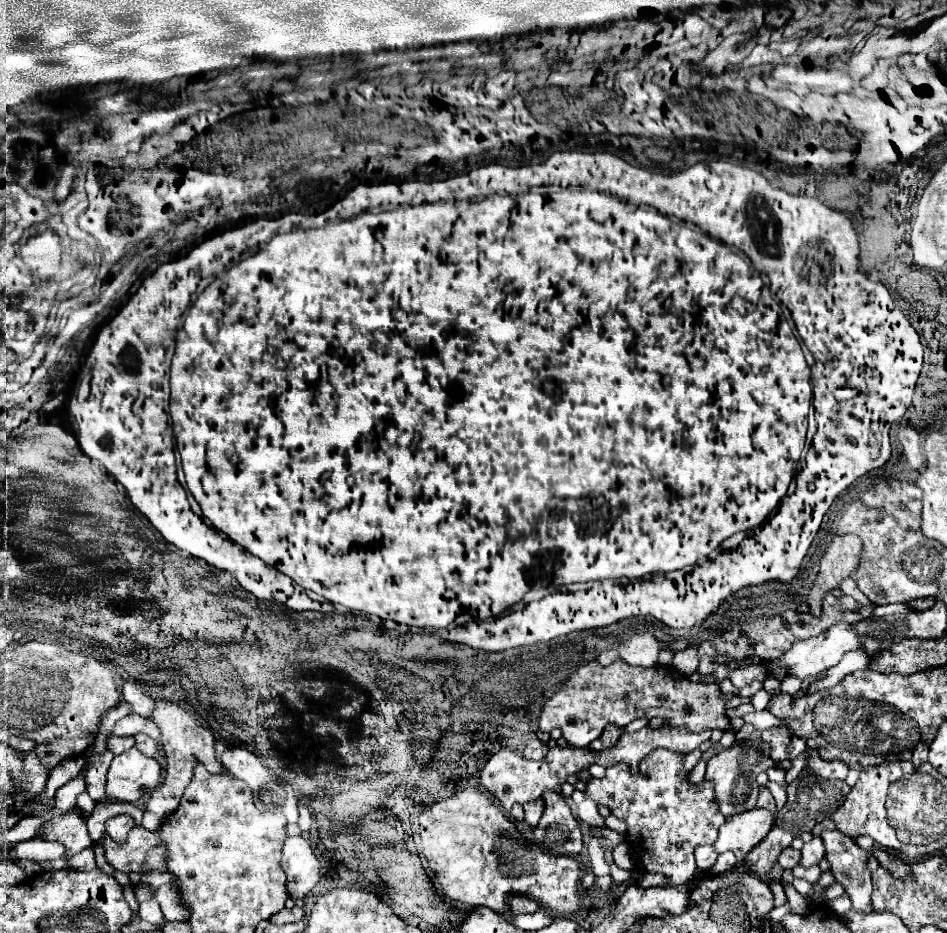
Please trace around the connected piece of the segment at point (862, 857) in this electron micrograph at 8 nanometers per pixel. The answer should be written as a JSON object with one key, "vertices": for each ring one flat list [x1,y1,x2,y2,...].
{"vertices":[[839,830,821,832,821,840,825,846,825,860,829,862,829,870,845,888,845,894,851,898,853,908,861,912,871,912,871,872,867,870,869,854,861,850,855,840,841,834]]}

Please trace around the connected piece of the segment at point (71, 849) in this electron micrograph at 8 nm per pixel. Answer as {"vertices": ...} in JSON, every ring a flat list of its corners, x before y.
{"vertices":[[67,812,65,816,55,816,47,824,43,824,43,838,61,842,65,846,65,854,73,856,83,848,93,844,85,822,79,818,77,812]]}

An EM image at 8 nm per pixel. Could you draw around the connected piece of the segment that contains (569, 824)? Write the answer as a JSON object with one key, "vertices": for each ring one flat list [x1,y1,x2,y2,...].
{"vertices":[[547,792,543,796,545,812,535,828,537,840,551,848,551,852,563,854,579,854,583,848,583,834,579,820,571,814,565,798,559,792]]}

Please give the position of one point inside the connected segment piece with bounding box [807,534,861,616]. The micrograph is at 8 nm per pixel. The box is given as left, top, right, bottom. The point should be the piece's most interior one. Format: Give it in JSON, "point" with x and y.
{"point":[840,560]}

